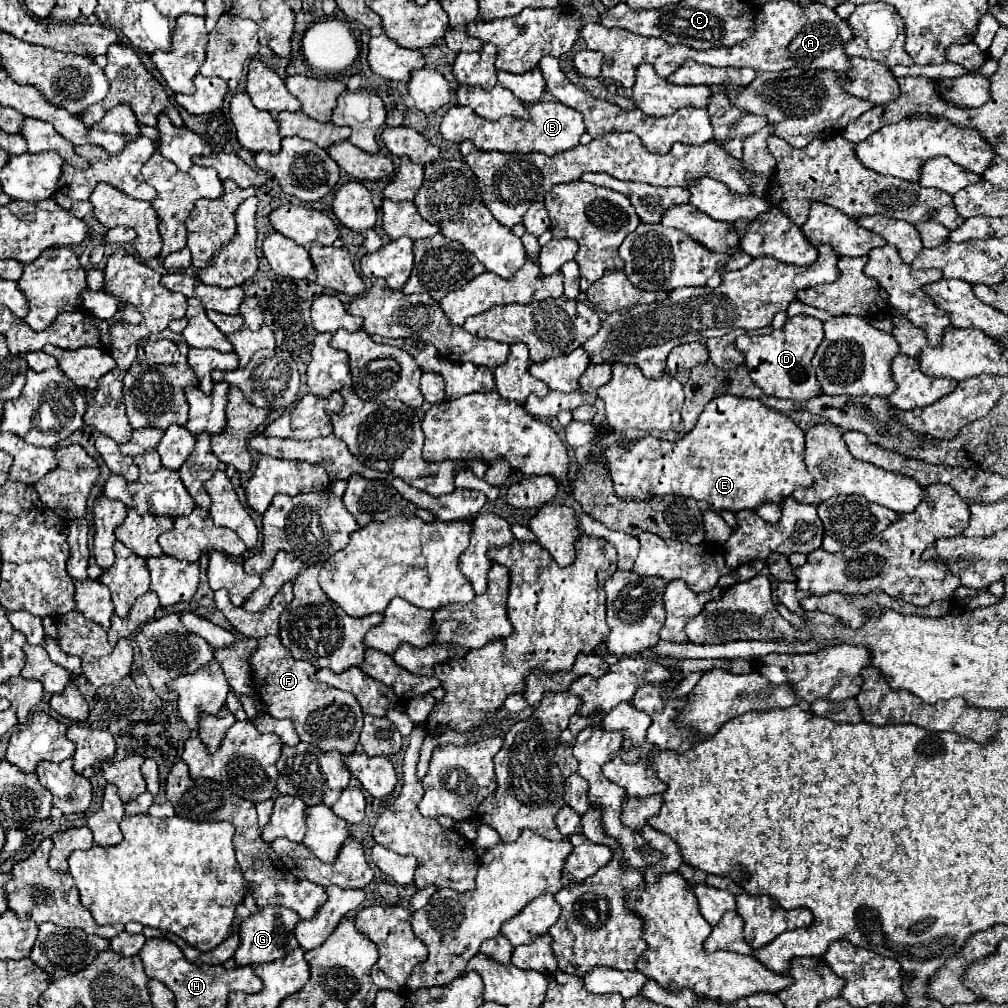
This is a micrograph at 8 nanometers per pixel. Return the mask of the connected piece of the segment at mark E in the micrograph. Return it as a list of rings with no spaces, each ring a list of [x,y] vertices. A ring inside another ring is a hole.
[[[719,395],[707,403],[699,415],[695,427],[679,441],[665,441],[653,435],[643,435],[639,439],[625,441],[623,435],[611,431],[609,427],[597,427],[593,445],[603,449],[603,467],[613,481],[613,493],[621,499],[651,499],[655,495],[683,495],[695,501],[705,501],[715,513],[741,509],[757,509],[763,503],[781,503],[797,487],[811,487],[813,475],[805,465],[803,431],[783,413],[765,407],[757,399],[745,399],[737,395]],[[609,439],[609,445],[601,441]]]

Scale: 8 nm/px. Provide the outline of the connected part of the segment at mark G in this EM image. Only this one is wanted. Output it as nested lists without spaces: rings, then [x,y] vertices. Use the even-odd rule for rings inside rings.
[[[267,905],[267,909],[257,909],[251,917],[241,923],[239,937],[241,943],[235,951],[237,965],[257,965],[283,959],[287,953],[295,951],[299,943],[295,941],[295,925],[299,923],[299,915],[291,913],[291,909],[283,909],[281,905]]]

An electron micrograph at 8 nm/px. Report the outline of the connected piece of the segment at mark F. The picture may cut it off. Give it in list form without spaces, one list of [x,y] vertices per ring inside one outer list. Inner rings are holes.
[[[267,635],[261,637],[255,651],[251,653],[251,657],[247,659],[249,667],[251,667],[251,677],[253,677],[253,685],[255,685],[255,695],[263,701],[263,705],[267,707],[267,713],[275,719],[291,719],[295,725],[295,731],[299,735],[301,741],[305,743],[313,743],[315,747],[319,747],[321,751],[339,751],[343,755],[355,751],[357,741],[359,741],[359,733],[363,727],[363,711],[361,705],[357,703],[357,699],[347,693],[347,691],[339,691],[335,687],[329,687],[321,681],[313,681],[309,675],[313,675],[315,667],[307,661],[295,659],[279,641],[279,637],[275,635]]]

